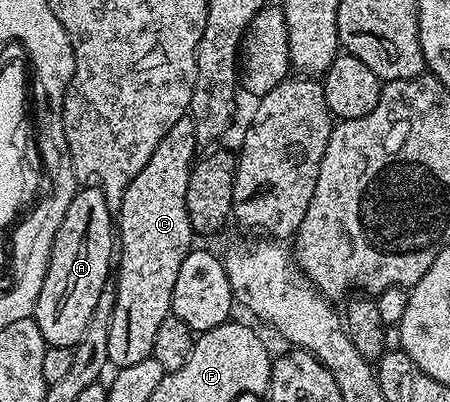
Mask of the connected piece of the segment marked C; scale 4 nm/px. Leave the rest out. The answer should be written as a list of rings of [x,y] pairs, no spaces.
[[[188,115],[177,119],[156,146],[144,171],[128,183],[122,204],[116,210],[120,260],[116,265],[116,303],[108,331],[108,359],[115,370],[148,359],[153,354],[160,323],[171,316],[170,300],[172,287],[176,287],[176,274],[196,240],[186,206],[186,188],[196,161],[194,152],[199,149],[192,119]]]

